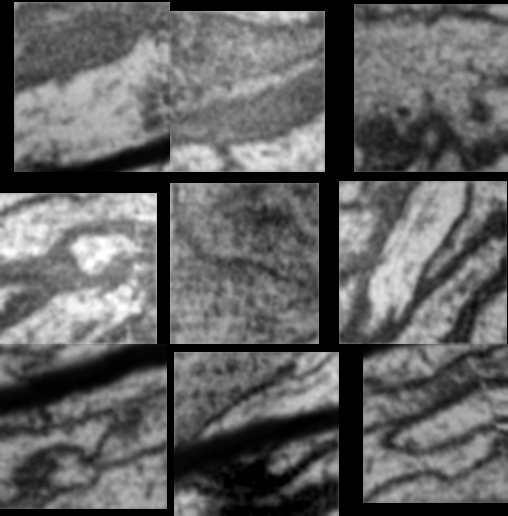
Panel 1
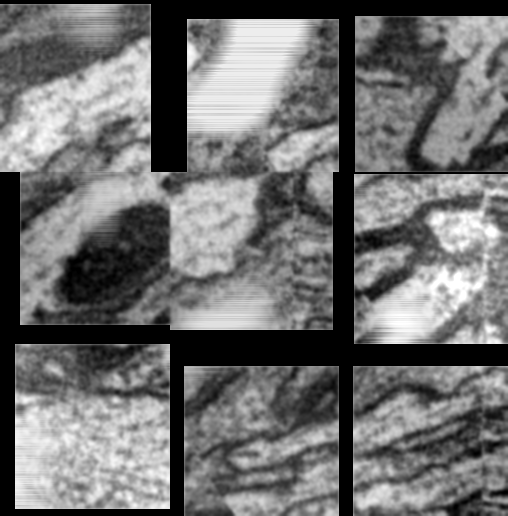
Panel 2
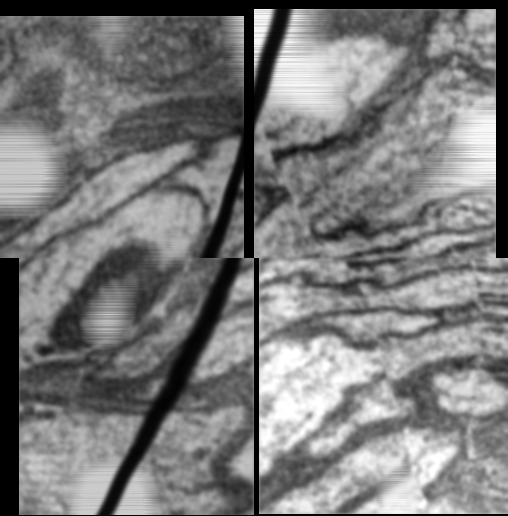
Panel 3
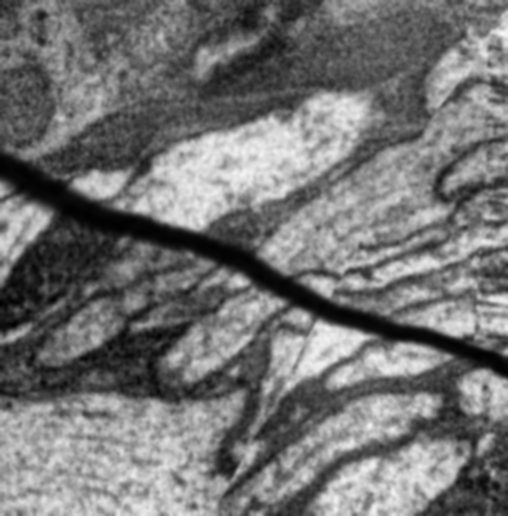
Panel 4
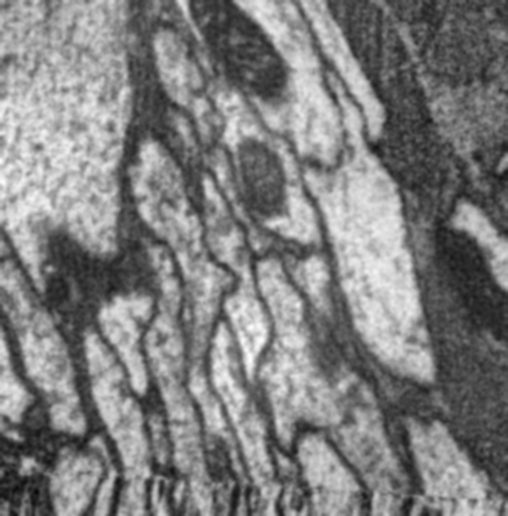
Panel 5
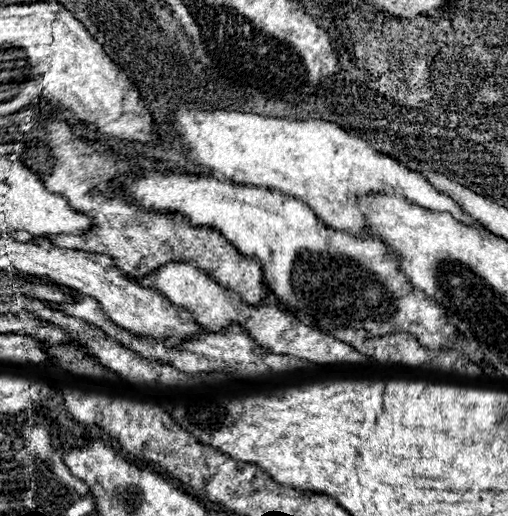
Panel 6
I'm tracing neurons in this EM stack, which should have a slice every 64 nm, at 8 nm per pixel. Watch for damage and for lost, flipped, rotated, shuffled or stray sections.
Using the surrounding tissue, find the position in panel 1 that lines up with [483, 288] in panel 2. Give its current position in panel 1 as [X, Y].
[129, 313]

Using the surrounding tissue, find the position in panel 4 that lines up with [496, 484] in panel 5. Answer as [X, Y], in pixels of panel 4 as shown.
[450, 39]

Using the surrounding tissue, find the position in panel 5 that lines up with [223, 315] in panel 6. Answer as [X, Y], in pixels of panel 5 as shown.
[236, 286]

